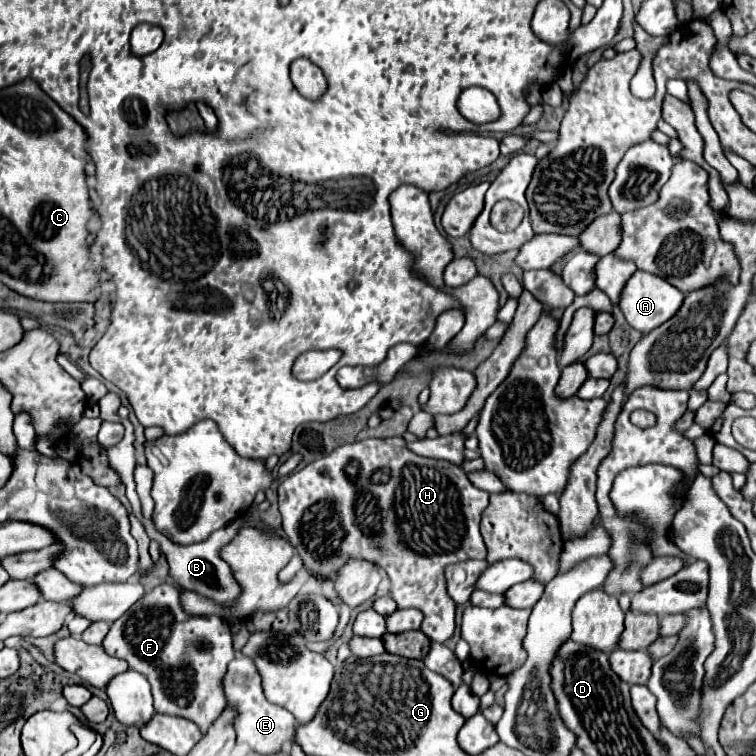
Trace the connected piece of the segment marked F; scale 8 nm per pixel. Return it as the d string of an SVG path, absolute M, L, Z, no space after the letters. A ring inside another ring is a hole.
M169 583L145 593L141 601L121 615L111 625L103 647L109 655L125 659L131 669L147 677L157 713L189 719L207 733L227 705L219 683L223 683L227 663L235 657L229 623L215 615L187 615L179 603L179 591Z

